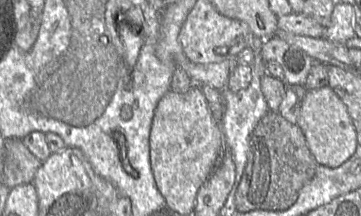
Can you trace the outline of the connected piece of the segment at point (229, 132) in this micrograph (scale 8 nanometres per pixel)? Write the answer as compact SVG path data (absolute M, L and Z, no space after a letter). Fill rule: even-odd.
M259 41L256 42L257 44L254 44L254 60L251 64L252 79L249 86L238 92L232 92L228 87L221 91L225 104L225 111L222 119L222 132L225 137L225 146L231 152L235 164L235 191L237 191L239 187L239 183L246 166L249 136L257 122L270 110L261 91L260 84L261 77L267 73L266 62L262 58Z

